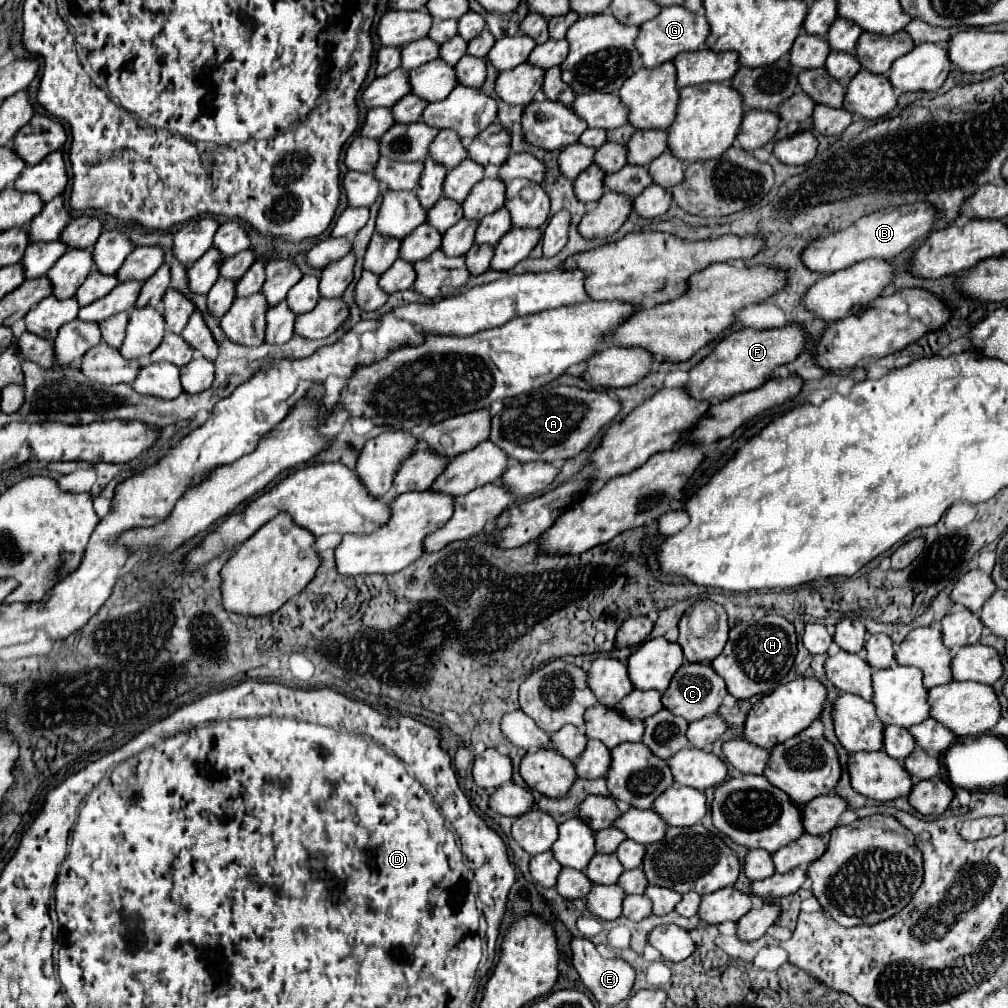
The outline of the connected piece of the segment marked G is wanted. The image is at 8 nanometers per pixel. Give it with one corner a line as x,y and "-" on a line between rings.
665,7
655,19
641,25
639,35
635,39
635,49
639,51
643,67
653,69
665,61
673,61
675,55
681,51
701,49
705,45
707,33
709,33
709,27
707,27
705,17
689,15
689,11
685,11
683,7

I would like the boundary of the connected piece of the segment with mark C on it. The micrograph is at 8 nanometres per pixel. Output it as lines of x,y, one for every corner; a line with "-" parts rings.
685,661
677,673
673,675
669,687
665,689
663,697
661,697
661,703
665,709
669,709
673,715
693,715
693,717
683,717
687,721
697,721
697,719
703,719
705,715
713,715
717,713
723,697
725,697
727,689
725,689
725,683
723,679
707,665
707,663
689,663

